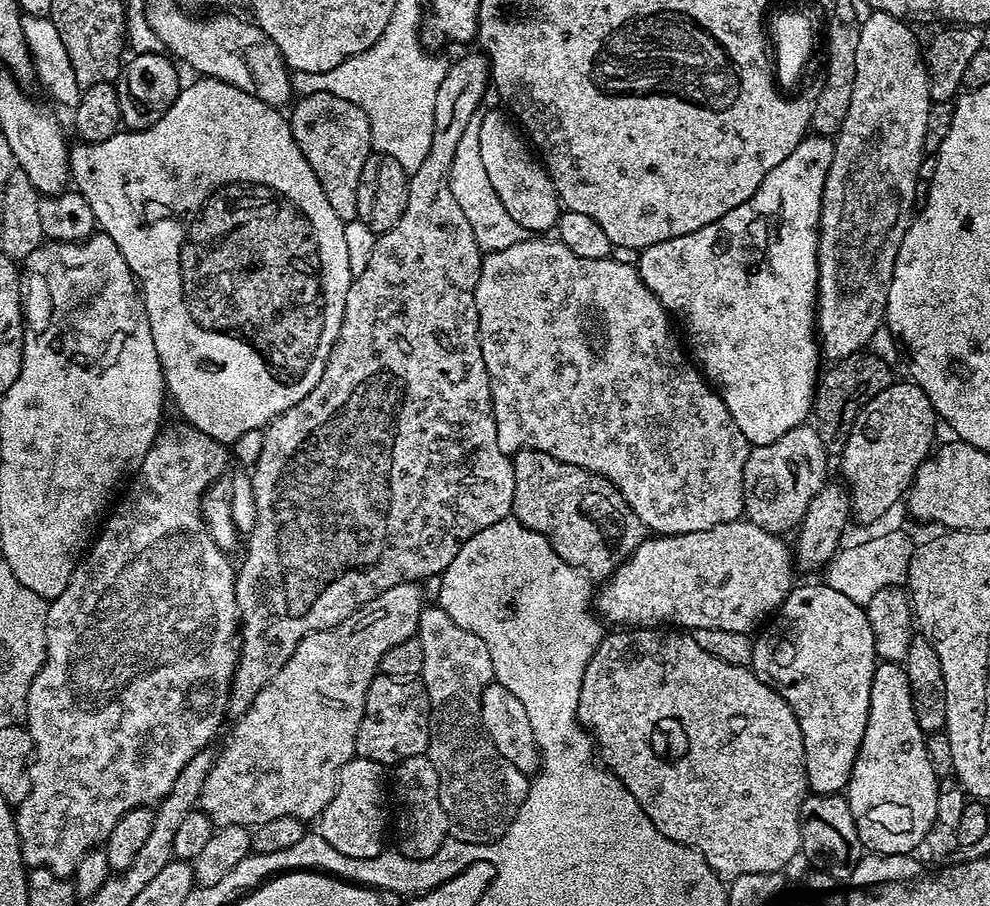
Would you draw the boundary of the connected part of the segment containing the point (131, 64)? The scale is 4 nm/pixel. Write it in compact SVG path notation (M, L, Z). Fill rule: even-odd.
M143 42L131 49L124 57L124 67L118 76L122 98L122 121L125 125L140 128L150 123L176 97L182 87L181 61L155 42Z

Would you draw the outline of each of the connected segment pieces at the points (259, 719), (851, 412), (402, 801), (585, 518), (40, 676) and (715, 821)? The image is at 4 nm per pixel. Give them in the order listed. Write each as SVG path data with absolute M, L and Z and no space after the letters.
M415 583L390 586L370 602L366 602L350 618L338 626L321 632L312 632L290 654L286 666L258 690L254 702L235 721L232 733L224 740L220 753L215 753L210 774L202 782L199 811L205 812L216 828L242 826L249 830L257 824L290 815L303 822L315 821L324 813L324 807L334 798L340 768L356 756L358 726L366 706L366 690L378 675L382 654L398 642L417 635L420 612L426 600L420 597Z
M865 350L848 355L831 363L828 370L821 373L817 381L816 394L813 397L812 418L814 427L829 453L837 453L856 421L861 406L894 382L886 360Z
M427 755L399 760L390 772L390 796L394 801L395 847L406 858L430 858L449 839L448 815L438 794L438 770Z
M521 448L515 453L512 465L514 519L545 536L558 558L580 569L593 581L607 580L646 539L646 529L638 514L630 510L626 498L622 498L606 478L529 448Z
M180 422L177 428L165 427L157 436L156 441L150 446L150 450L146 454L146 458L142 458L142 466L131 477L130 483L123 489L124 497L120 501L115 501L114 507L111 509L110 515L103 521L102 527L99 529L98 535L91 541L90 547L87 549L86 555L76 565L74 574L70 574L70 582L66 582L66 590L62 590L62 594L55 596L50 601L48 613L46 614L46 658L44 664L38 670L38 674L34 678L34 682L30 686L30 694L28 695L28 710L26 713L26 727L30 738L32 739L32 759L28 765L28 773L30 774L30 794L26 794L26 798L15 809L14 815L16 818L16 833L20 839L20 849L22 850L22 858L25 865L29 869L45 868L58 874L59 876L71 877L75 873L78 862L82 862L82 858L86 858L88 852L92 852L95 848L101 847L104 841L108 839L110 830L114 830L114 826L118 826L118 818L122 818L122 814L126 814L135 808L143 808L145 806L155 806L164 799L166 794L170 794L170 786L174 786L178 774L182 774L182 766L186 766L186 762L190 762L190 758L194 758L194 754L205 751L209 747L215 736L216 731L220 728L220 723L223 722L224 716L228 712L228 696L232 692L232 675L236 669L238 659L238 617L236 615L236 574L234 564L227 560L225 549L220 548L215 544L214 538L208 532L207 523L203 516L203 496L204 492L217 480L225 475L224 467L230 461L230 452L225 445L219 444L214 438L210 438L210 434L202 434L202 430L193 428L187 422Z
M663 627L612 630L594 650L586 674L582 674L576 719L581 728L590 730L604 767L620 779L630 794L634 794L638 806L642 806L646 818L654 822L657 830L674 842L696 849L725 881L731 882L742 874L784 872L787 864L801 855L800 807L809 791L802 730L798 718L794 718L794 710L790 710L788 703L770 685L758 679L751 667L730 666L730 662L721 662L706 654L706 650L698 650L698 642L684 630L665 630Z

